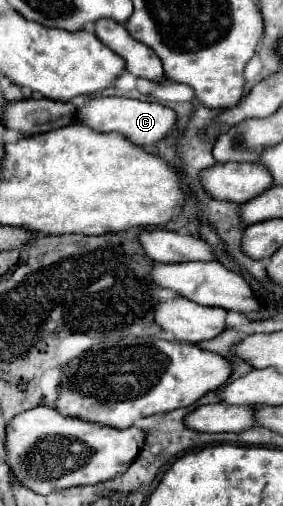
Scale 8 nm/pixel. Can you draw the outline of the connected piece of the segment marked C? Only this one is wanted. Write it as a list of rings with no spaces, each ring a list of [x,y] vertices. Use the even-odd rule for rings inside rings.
[[[92,98],[86,106],[80,108],[78,122],[88,124],[98,132],[118,132],[132,140],[138,146],[148,146],[164,140],[176,126],[176,112],[158,102],[140,102],[130,98]]]

